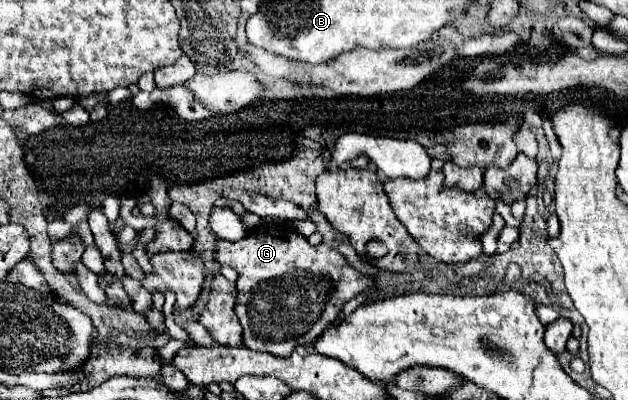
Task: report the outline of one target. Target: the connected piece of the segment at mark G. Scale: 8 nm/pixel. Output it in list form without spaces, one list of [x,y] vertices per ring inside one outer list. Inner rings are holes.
[[[260,226],[238,242],[218,242],[216,260],[238,272],[236,316],[244,328],[244,346],[260,352],[272,352],[274,356],[290,356],[290,352],[298,346],[312,346],[312,340],[316,340],[316,336],[320,336],[320,332],[338,318],[348,300],[376,284],[376,278],[350,266],[338,250],[326,246],[324,242],[310,246],[308,240],[290,226]]]

